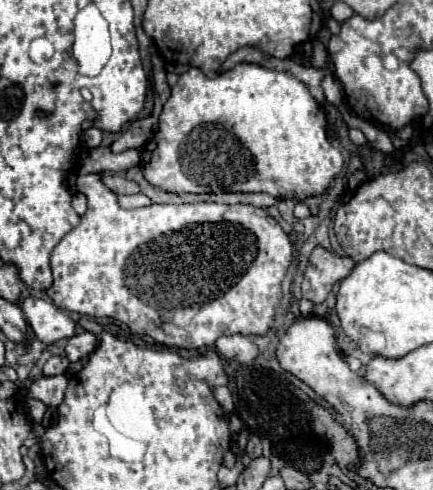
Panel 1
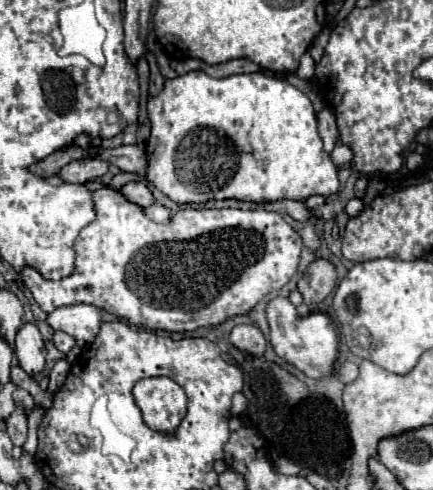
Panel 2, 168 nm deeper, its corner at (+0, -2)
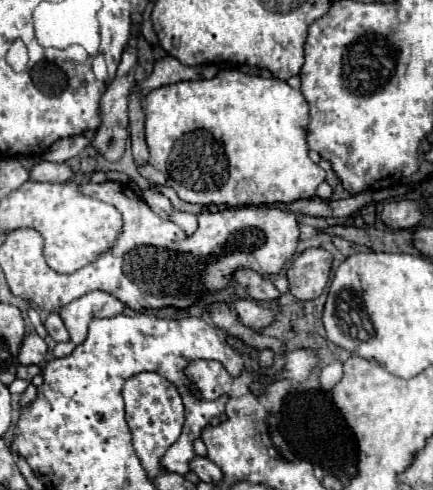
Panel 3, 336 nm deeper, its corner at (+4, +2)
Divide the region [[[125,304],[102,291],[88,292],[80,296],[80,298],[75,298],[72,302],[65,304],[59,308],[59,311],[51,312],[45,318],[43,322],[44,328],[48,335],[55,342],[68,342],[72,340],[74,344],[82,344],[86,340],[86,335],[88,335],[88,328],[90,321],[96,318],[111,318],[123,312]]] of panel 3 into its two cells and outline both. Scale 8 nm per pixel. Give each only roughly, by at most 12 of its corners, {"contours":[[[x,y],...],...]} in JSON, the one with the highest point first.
{"contours":[[[102,291],[88,292],[59,308],[74,344],[90,321],[111,318],[125,304]],[[58,311],[43,323],[47,336],[56,343],[70,341],[69,332]]]}

